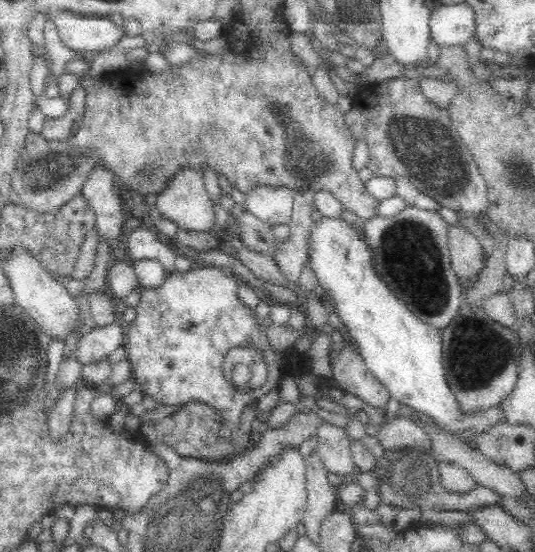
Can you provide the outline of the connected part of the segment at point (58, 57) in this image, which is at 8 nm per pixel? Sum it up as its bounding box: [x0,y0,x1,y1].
[44,16,103,81]

